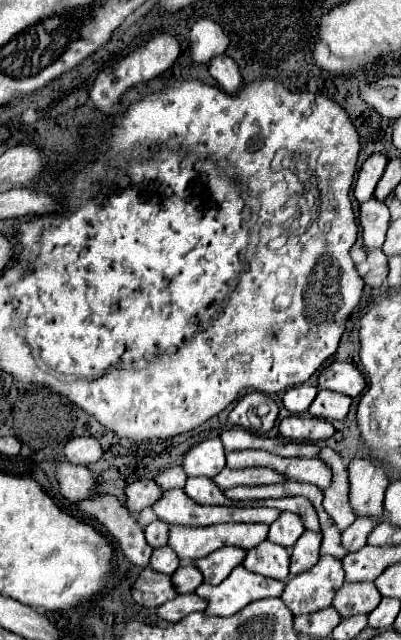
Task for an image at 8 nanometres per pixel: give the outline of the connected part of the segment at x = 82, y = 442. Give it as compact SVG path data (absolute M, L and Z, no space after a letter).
M76 437L66 443L64 455L76 465L88 465L102 457L102 449L94 437Z

